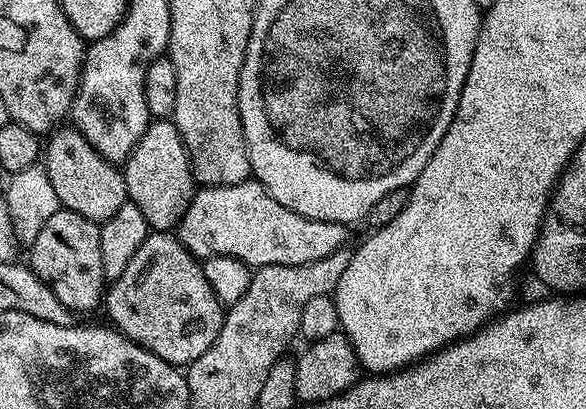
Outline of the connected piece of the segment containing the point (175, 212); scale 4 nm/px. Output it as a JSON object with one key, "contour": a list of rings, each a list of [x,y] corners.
{"contour":[[[168,119],[153,120],[132,154],[123,162],[122,172],[128,200],[136,204],[138,211],[142,211],[149,230],[175,230],[182,215],[186,215],[186,207],[190,207],[194,192],[192,164],[188,161],[184,140],[175,124]]]}

